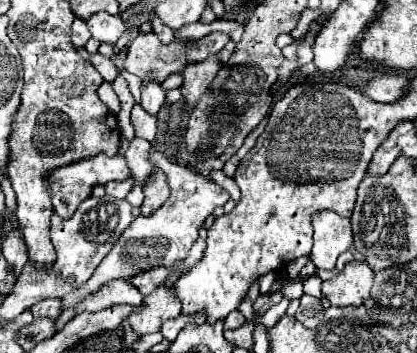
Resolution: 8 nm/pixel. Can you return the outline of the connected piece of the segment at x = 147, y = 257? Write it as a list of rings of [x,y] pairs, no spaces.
[[[151,151],[150,159],[155,167],[162,168],[166,172],[166,182],[170,186],[170,198],[166,200],[166,206],[156,210],[150,216],[136,216],[134,222],[120,234],[116,246],[110,250],[110,254],[100,262],[96,272],[88,282],[84,282],[78,290],[66,294],[62,298],[62,310],[80,302],[96,290],[100,290],[104,284],[122,278],[128,280],[132,274],[140,274],[144,270],[156,268],[156,266],[172,266],[176,260],[186,258],[192,242],[198,238],[198,226],[218,208],[224,206],[230,198],[226,190],[216,186],[210,178],[202,174],[194,174],[190,168],[180,166],[176,162],[170,162],[165,155],[157,151]]]

